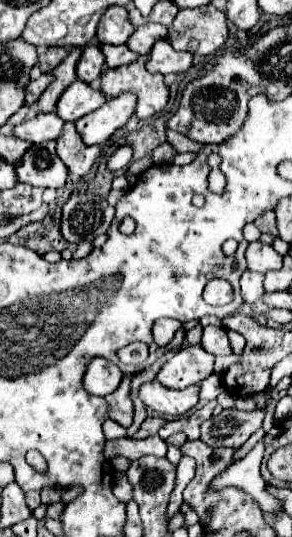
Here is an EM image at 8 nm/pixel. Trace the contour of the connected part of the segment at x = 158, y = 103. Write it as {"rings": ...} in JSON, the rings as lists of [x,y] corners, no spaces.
{"rings":[[[139,55],[129,65],[105,69],[99,81],[99,91],[107,97],[113,97],[121,91],[137,95],[135,115],[139,119],[153,117],[165,107],[169,99],[169,89],[163,83],[163,77],[159,73],[149,73],[145,69],[145,59],[147,57]]]}

